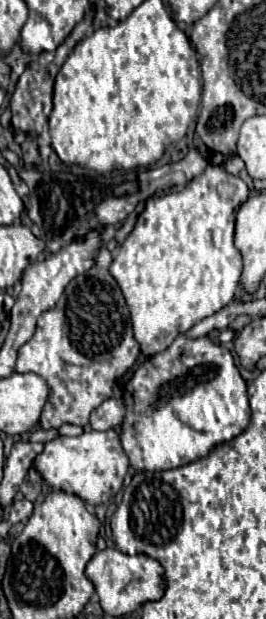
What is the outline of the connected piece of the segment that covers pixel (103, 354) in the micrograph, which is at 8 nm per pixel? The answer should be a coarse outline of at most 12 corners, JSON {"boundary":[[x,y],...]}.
{"boundary":[[98,249],[18,349],[42,429],[86,427],[140,355]]}

